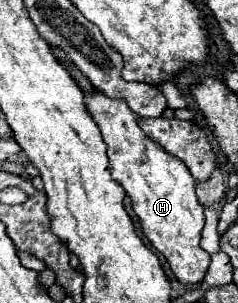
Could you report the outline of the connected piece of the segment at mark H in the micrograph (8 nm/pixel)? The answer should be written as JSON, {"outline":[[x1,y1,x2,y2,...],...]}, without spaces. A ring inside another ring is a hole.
{"outline":[[95,90,85,96,85,104,101,128,111,174,131,198,131,206,141,222,143,234,151,246,167,258,173,276,181,284,203,282,209,268,209,254,199,246,201,230,205,226,205,208,195,196,195,180,191,172,179,158,163,152,155,142,143,136,143,130,137,124,139,116,135,116,123,100,111,100]]}

